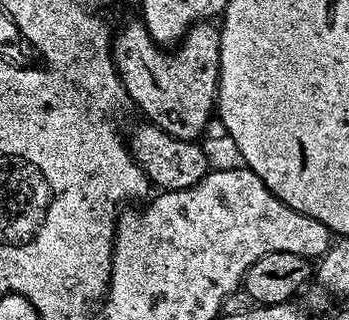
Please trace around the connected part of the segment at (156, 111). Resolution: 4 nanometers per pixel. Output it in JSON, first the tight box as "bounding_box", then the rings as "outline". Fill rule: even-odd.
{"bounding_box":[112,19,221,141],"outline":[[[141,19],[130,20],[122,29],[117,29],[112,40],[114,70],[124,86],[129,103],[143,112],[149,123],[172,134],[172,138],[197,141],[206,128],[210,116],[215,115],[218,103],[218,79],[220,78],[220,34],[221,27],[214,22],[194,24],[173,50],[167,50],[148,34]]]}

